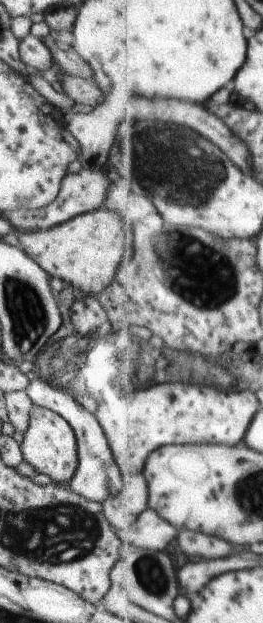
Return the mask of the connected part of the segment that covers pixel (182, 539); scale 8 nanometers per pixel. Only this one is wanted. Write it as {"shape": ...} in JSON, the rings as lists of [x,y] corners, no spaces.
{"shape":[[[182,531],[177,542],[188,557],[216,559],[216,557],[226,557],[226,555],[232,553],[232,545],[228,541],[212,537],[212,535],[206,535],[206,533]]]}

